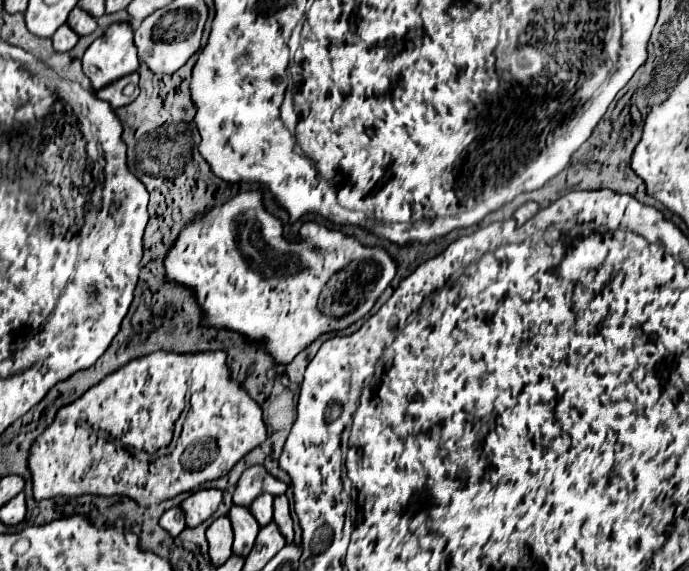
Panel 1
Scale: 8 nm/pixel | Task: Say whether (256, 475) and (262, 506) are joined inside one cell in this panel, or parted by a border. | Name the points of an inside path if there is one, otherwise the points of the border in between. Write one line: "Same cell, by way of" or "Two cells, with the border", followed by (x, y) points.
Two cells, with the border (250, 508), (250, 505), (252, 505), (252, 503), (260, 495), (263, 495), (264, 493), (270, 493), (270, 495), (273, 495), (275, 498)

